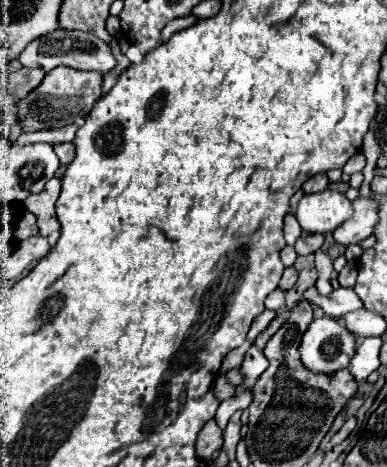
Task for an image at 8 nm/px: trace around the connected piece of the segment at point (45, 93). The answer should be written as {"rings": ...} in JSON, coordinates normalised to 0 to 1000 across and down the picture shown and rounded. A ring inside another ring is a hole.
{"rings":[[[145,143],[119,165],[109,178],[72,199],[72,208],[57,208],[41,216],[41,246],[57,268],[57,285],[88,285],[109,276],[150,276],[191,263],[202,246],[233,242],[238,225],[258,212],[264,203],[264,161],[248,152],[202,152],[186,143]],[[140,216],[196,216],[196,233],[155,233],[140,225]]]}

